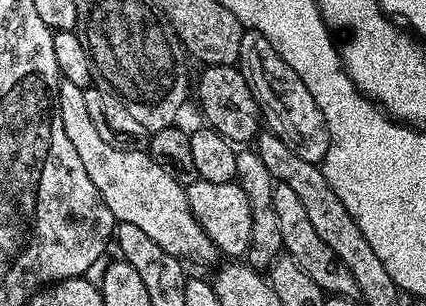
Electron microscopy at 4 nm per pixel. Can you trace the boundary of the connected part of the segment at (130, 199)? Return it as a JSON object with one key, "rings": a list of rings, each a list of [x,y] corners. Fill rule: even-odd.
{"rings":[[[70,79],[59,81],[61,123],[65,123],[65,132],[76,147],[81,163],[85,163],[89,179],[93,179],[116,222],[133,223],[133,227],[141,227],[149,239],[159,237],[163,246],[171,245],[171,241],[179,241],[179,245],[183,245],[183,233],[187,233],[187,250],[192,254],[191,229],[195,229],[199,223],[191,225],[194,215],[187,217],[187,213],[183,213],[183,198],[187,196],[187,190],[179,193],[184,187],[179,178],[171,170],[158,165],[150,152],[125,151],[105,143],[97,127],[93,127],[93,119],[89,119],[83,90]],[[167,193],[171,193],[171,197],[167,197]],[[179,229],[183,229],[183,233],[179,233]]]}

